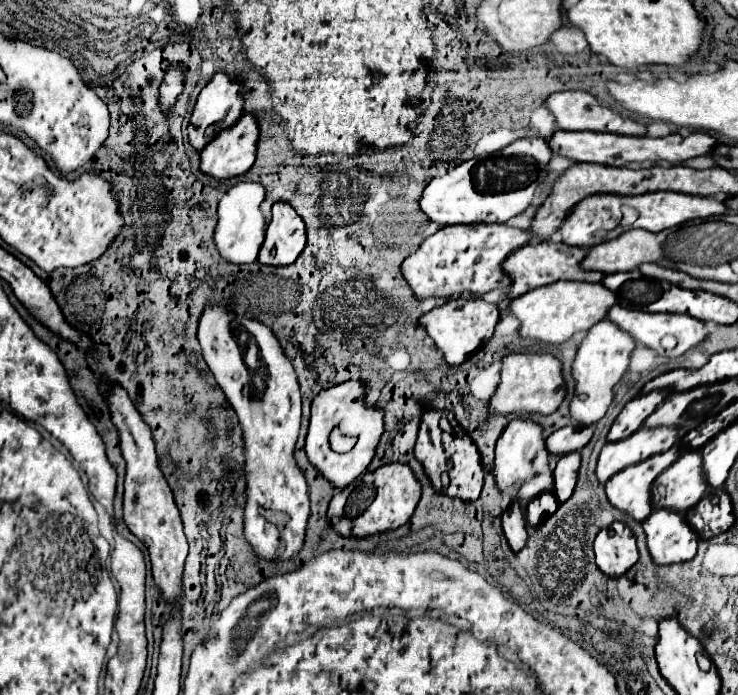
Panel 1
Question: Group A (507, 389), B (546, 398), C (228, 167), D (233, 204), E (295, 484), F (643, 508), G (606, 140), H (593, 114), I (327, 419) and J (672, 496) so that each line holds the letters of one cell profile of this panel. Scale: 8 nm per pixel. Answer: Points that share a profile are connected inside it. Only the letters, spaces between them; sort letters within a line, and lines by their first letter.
A B
C
D
E
F
G
H
I
J

